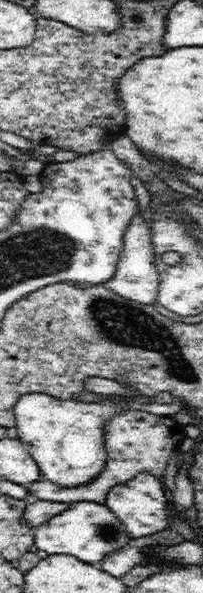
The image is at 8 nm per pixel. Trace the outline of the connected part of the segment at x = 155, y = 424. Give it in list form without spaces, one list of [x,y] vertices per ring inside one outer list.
[[[129,409],[106,420],[104,437],[106,465],[95,480],[89,484],[83,484],[83,486],[69,488],[53,484],[53,482],[42,478],[43,482],[33,482],[27,486],[32,498],[51,502],[91,501],[103,504],[109,489],[135,478],[139,472],[148,472],[157,478],[164,476],[169,456],[181,446],[186,435],[185,425],[181,424],[174,416],[157,416],[146,411]]]

